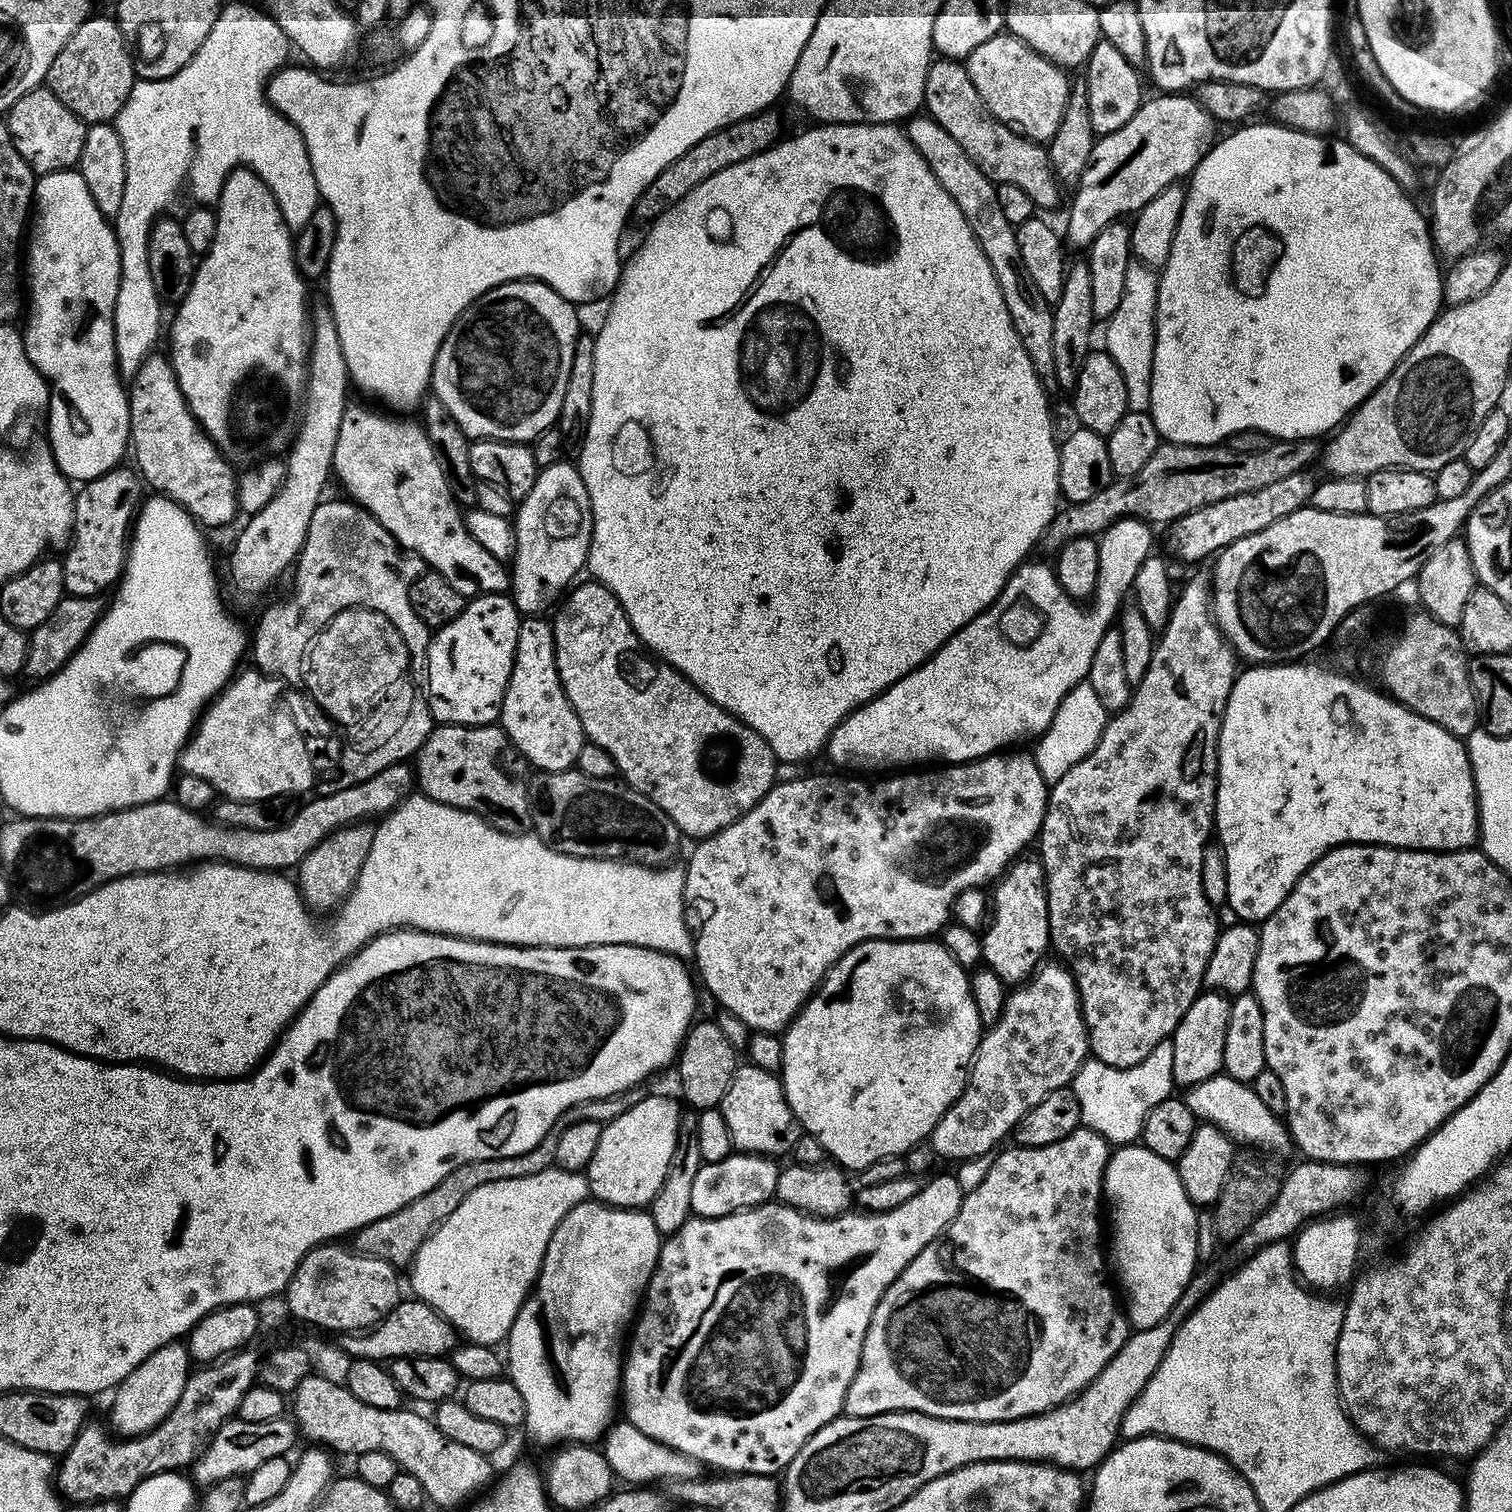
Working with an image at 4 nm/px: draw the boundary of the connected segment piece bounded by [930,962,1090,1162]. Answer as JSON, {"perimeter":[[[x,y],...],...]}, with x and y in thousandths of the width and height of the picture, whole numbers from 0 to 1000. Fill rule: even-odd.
{"perimeter":[[[688,637],[677,651],[670,653],[665,658],[664,667],[660,676],[649,685],[646,699],[640,708],[640,716],[628,734],[623,737],[615,752],[616,760],[622,768],[646,767],[656,759],[662,759],[665,756],[663,754],[669,752],[671,745],[673,745],[673,739],[684,734],[684,731],[687,731],[692,724],[707,719],[714,706],[720,700],[720,679],[714,667],[714,658],[710,647],[703,637],[693,637]]]}

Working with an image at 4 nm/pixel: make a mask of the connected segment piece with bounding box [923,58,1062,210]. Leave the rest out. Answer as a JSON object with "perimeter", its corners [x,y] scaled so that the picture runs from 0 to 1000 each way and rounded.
{"perimeter":[[[617,39],[612,49],[612,62],[610,71],[613,76],[634,93],[634,97],[644,104],[644,110],[655,118],[657,122],[674,123],[685,135],[686,138],[696,138],[701,132],[702,124],[690,95],[681,93],[669,82],[664,82],[649,67],[647,60],[642,54],[640,44],[636,40]]]}

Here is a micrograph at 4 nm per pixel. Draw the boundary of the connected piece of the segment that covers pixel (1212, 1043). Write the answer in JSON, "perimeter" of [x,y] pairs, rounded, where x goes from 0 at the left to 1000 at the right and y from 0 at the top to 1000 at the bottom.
{"perimeter":[[[794,655],[791,662],[784,668],[782,676],[774,687],[776,692],[776,713],[780,719],[785,721],[798,713],[808,711],[810,705],[810,692],[811,692],[811,676],[813,676],[815,661],[809,656]]]}

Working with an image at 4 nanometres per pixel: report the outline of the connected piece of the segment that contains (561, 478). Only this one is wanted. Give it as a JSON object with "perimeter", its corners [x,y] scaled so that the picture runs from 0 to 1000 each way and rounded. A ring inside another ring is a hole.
{"perimeter":[[[376,306],[356,310],[351,327],[340,336],[341,365],[337,370],[337,394],[345,406],[360,406],[362,401],[364,403],[389,372],[389,362],[392,360],[390,327],[383,309]]]}

